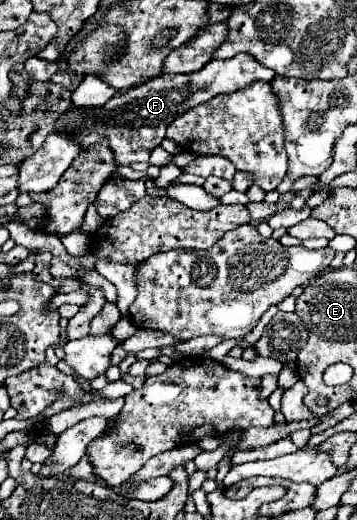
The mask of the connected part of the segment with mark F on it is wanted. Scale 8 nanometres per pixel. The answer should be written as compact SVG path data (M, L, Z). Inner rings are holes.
M239 53L231 59L213 59L201 71L195 73L163 73L155 79L149 79L143 85L137 85L125 93L115 93L101 107L69 107L57 121L55 131L69 135L81 149L89 149L101 141L109 143L113 159L117 165L131 165L137 161L149 161L151 151L165 139L167 125L183 115L185 111L207 103L219 93L233 93L249 87L253 81L271 81L275 73L263 67L253 55Z

